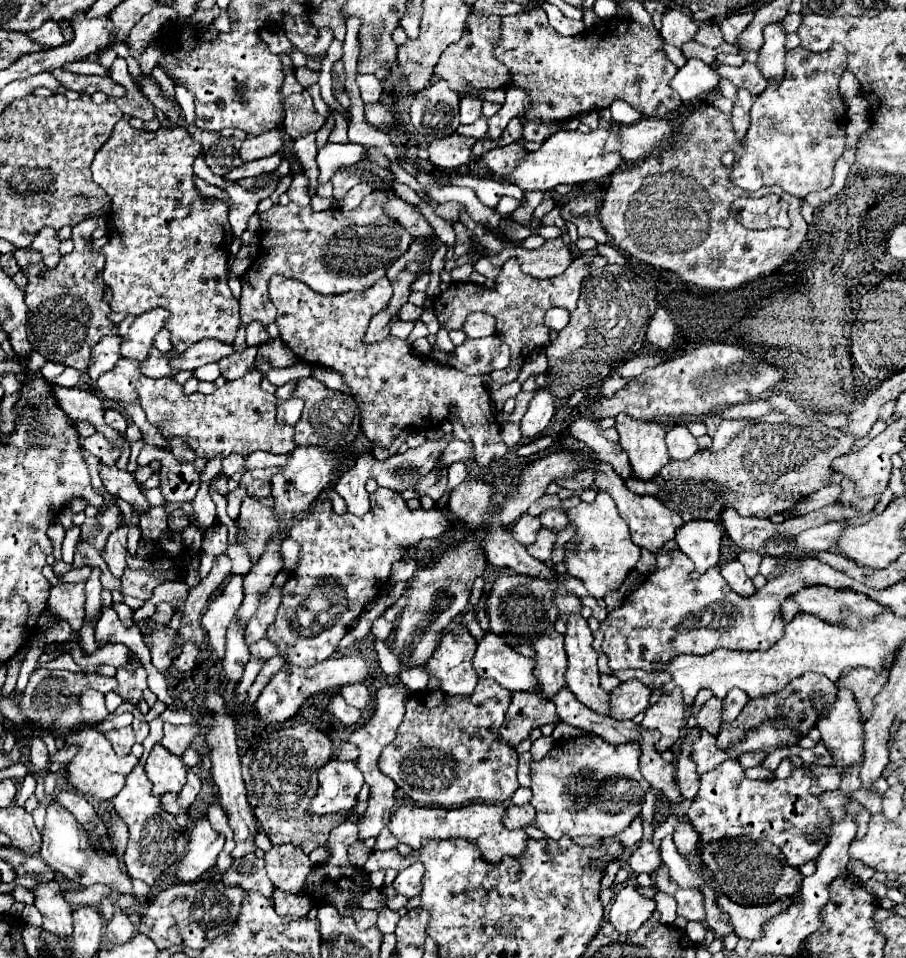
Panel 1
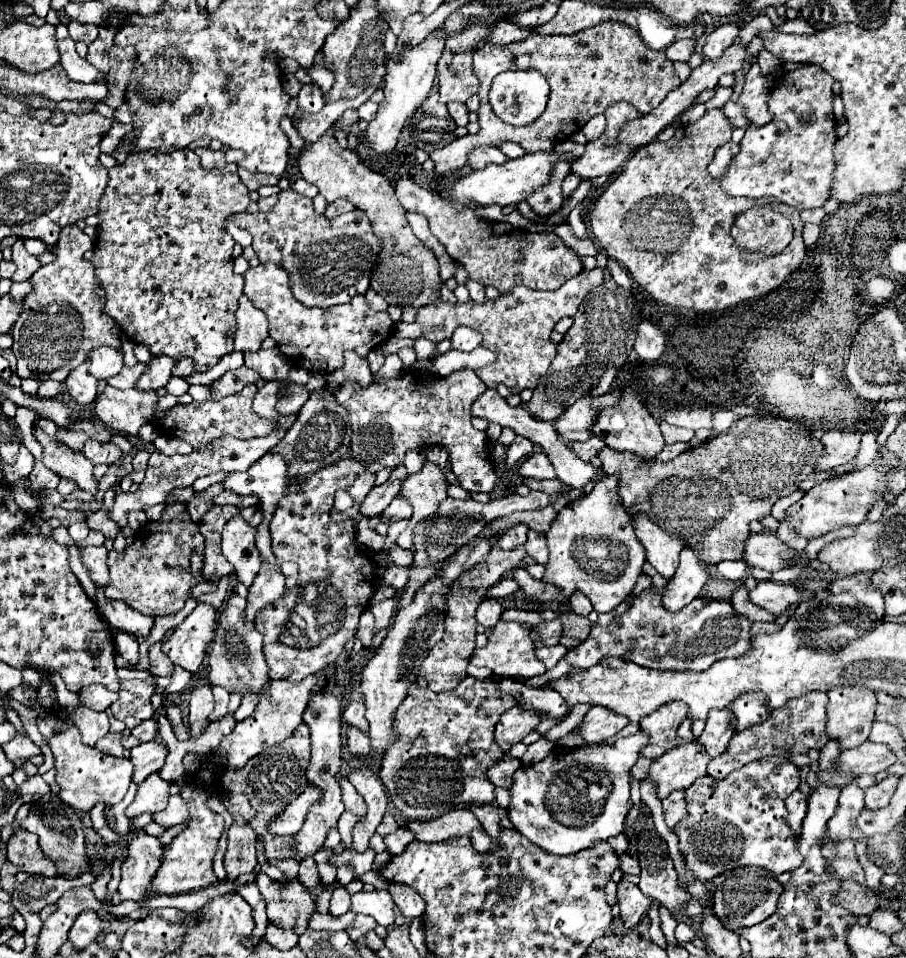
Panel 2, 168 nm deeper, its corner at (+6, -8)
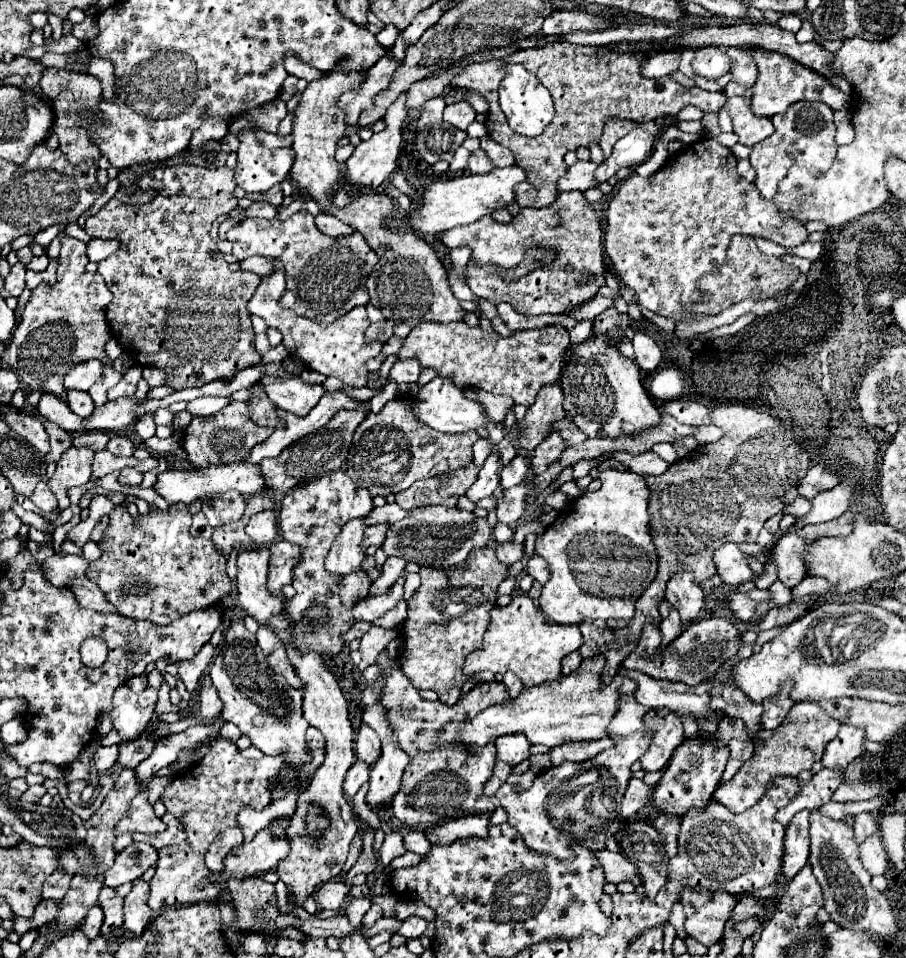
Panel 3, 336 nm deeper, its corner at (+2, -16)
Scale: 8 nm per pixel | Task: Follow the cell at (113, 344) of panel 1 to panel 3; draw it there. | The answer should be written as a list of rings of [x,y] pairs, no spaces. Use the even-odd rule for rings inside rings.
[[[69,390],[67,392],[67,404],[69,404],[71,412],[77,414],[77,416],[81,416],[81,418],[91,416],[91,412],[95,408],[91,396],[87,392],[79,392],[79,390]]]

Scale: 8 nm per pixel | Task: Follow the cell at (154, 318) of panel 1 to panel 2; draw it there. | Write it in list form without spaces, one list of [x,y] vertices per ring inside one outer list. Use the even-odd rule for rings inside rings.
[[[103,346],[103,348],[97,348],[93,352],[89,352],[87,356],[91,360],[91,368],[89,372],[99,378],[99,380],[107,380],[115,374],[119,374],[125,366],[125,360],[123,360],[123,350],[121,348],[109,348],[109,346]]]

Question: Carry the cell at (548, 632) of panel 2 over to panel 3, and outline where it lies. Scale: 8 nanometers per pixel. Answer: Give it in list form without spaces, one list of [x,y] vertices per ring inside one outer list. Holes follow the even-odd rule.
[[[527,594],[513,596],[513,600],[503,608],[495,606],[491,610],[491,620],[483,636],[483,644],[479,650],[467,656],[463,672],[467,676],[473,676],[483,670],[489,670],[493,674],[513,672],[525,686],[561,678],[561,660],[563,656],[581,648],[581,632],[575,624],[545,624],[543,618],[543,612],[533,604]]]

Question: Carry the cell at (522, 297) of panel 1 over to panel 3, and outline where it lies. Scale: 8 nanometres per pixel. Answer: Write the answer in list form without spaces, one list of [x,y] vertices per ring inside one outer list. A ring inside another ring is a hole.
[[[421,322],[417,324],[409,336],[403,340],[399,358],[417,358],[421,368],[437,370],[437,376],[451,376],[457,388],[479,388],[491,394],[507,394],[515,400],[515,404],[531,406],[539,390],[547,384],[559,380],[559,370],[563,362],[563,352],[569,346],[569,332],[563,326],[547,326],[541,330],[521,330],[511,338],[503,338],[497,332],[483,332],[479,326],[471,328],[465,322],[453,324],[437,324],[437,322]]]

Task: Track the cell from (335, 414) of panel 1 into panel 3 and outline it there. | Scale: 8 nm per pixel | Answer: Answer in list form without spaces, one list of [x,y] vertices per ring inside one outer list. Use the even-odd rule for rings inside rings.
[[[359,402],[357,408],[353,408],[353,410],[341,408],[341,412],[335,418],[331,418],[331,422],[325,428],[321,428],[319,432],[299,438],[297,442],[287,446],[277,458],[265,458],[259,466],[261,466],[267,488],[285,494],[291,488],[295,488],[307,480],[313,480],[315,476],[323,476],[327,472],[339,470],[349,452],[353,434],[357,430],[357,426],[363,422],[363,418],[367,416],[367,412],[369,412],[369,402]]]

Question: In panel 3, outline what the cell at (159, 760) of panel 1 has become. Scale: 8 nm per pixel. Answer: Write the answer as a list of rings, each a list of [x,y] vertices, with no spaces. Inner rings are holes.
[[[141,790],[133,800],[127,816],[119,820],[117,824],[117,834],[133,834],[133,832],[143,832],[149,836],[161,834],[165,830],[165,824],[155,816],[153,806],[147,802],[147,790]]]

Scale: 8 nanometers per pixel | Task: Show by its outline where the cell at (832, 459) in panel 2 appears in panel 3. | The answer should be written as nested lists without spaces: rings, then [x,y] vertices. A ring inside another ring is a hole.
[[[817,464],[805,474],[805,478],[801,480],[797,490],[799,490],[799,496],[803,496],[807,500],[813,500],[817,494],[821,494],[825,490],[831,490],[837,484],[839,484],[839,474],[833,474],[823,464]]]

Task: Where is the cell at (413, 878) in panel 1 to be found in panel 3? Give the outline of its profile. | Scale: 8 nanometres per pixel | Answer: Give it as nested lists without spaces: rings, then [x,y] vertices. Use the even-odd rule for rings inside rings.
[[[411,916],[411,918],[407,918],[407,920],[401,924],[399,934],[411,940],[411,938],[419,938],[419,936],[425,932],[425,928],[427,928],[427,922],[425,922],[423,918]]]

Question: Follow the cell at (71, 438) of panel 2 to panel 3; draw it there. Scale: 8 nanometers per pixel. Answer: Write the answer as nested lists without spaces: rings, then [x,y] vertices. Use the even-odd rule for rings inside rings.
[[[69,448],[63,458],[57,462],[57,470],[47,482],[51,492],[57,496],[59,508],[69,508],[67,490],[73,486],[83,486],[91,480],[91,462],[93,450],[91,448]]]

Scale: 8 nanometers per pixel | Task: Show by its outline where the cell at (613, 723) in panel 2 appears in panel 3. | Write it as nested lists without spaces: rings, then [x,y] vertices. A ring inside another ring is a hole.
[[[601,738],[601,740],[591,740],[591,742],[563,742],[555,748],[551,748],[551,766],[559,766],[563,762],[583,762],[589,760],[593,756],[597,756],[597,752],[611,748],[613,740],[611,738]]]

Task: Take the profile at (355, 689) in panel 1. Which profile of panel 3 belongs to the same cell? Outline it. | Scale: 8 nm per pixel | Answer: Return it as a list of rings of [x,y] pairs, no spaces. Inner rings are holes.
[[[363,724],[359,730],[359,738],[355,742],[357,760],[365,762],[367,766],[375,764],[375,760],[379,758],[379,748],[381,748],[381,742],[379,742],[377,734],[367,724]]]

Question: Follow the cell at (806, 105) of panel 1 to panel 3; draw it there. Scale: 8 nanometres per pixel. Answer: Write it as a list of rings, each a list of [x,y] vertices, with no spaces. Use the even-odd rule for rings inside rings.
[[[795,102],[791,108],[787,108],[785,114],[779,114],[771,118],[775,132],[765,138],[761,144],[753,146],[751,152],[751,166],[757,170],[755,186],[763,194],[765,200],[775,198],[777,184],[783,180],[785,174],[801,172],[817,178],[819,174],[827,172],[835,160],[837,142],[835,142],[835,124],[833,124],[833,110],[825,104],[817,102]],[[787,168],[790,168],[787,172]]]

